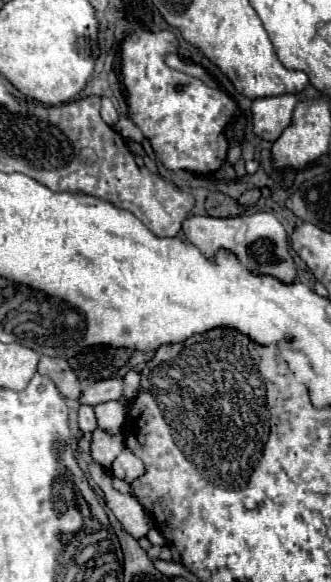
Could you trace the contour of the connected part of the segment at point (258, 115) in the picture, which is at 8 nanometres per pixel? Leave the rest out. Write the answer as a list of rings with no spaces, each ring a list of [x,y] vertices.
[[[285,94],[273,98],[259,98],[251,104],[253,114],[253,134],[257,138],[275,142],[281,132],[291,124],[291,114],[299,96]]]

